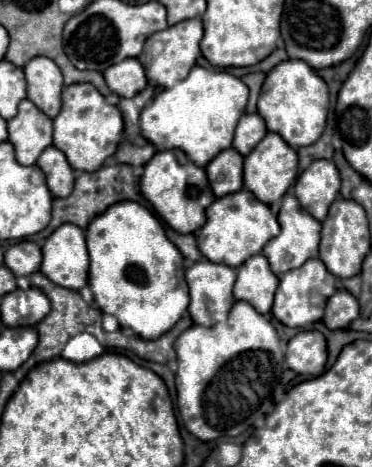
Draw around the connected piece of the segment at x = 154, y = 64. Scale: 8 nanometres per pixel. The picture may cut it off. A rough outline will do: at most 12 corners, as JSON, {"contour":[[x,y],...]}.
{"contour":[[201,19],[149,35],[148,84],[173,87],[201,53]]}

